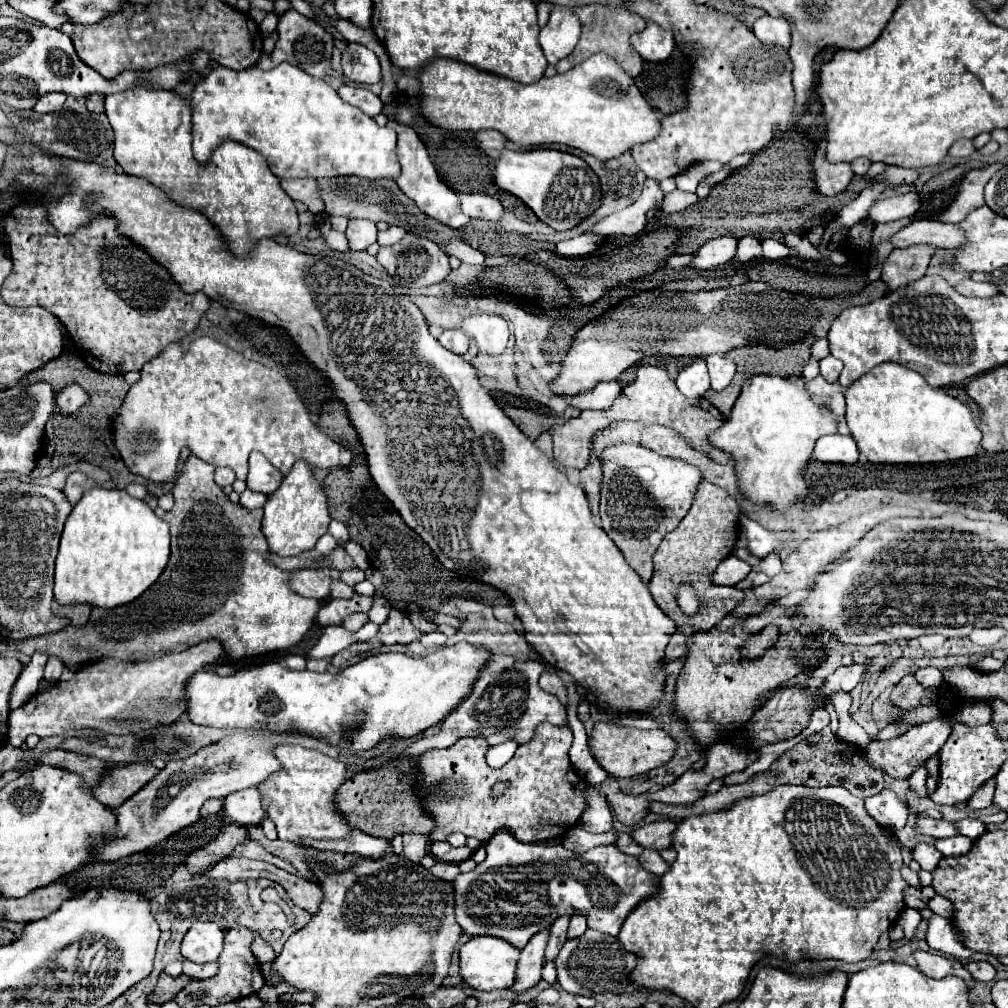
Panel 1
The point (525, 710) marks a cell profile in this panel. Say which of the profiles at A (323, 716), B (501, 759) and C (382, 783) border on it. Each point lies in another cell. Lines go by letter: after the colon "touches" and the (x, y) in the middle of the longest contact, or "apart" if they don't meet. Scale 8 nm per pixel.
A: touches (462, 700)
B: touches (505, 739)
C: touches (404, 760)

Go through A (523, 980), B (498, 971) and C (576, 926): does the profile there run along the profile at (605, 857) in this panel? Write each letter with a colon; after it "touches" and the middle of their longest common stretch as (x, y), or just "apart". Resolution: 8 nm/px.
A: touches (534, 936)
B: touches (498, 938)
C: touches (582, 915)

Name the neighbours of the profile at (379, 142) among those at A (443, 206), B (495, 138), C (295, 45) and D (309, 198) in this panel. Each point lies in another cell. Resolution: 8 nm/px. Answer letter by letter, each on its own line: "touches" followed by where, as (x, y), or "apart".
A: touches (394, 150)
B: apart
C: touches (291, 64)
D: touches (299, 177)

